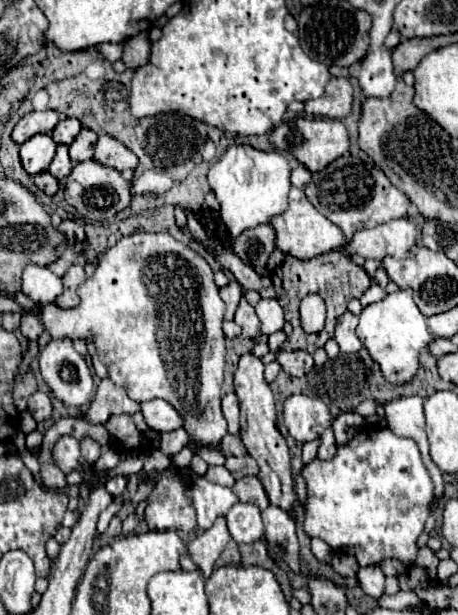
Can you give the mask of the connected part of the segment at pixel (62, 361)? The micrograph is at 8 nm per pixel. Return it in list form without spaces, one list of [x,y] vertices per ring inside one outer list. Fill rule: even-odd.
[[[71,339],[49,341],[49,345],[39,355],[39,365],[41,365],[41,377],[47,383],[47,387],[53,391],[53,397],[57,397],[65,405],[85,405],[91,399],[93,377],[83,355],[75,351]]]

